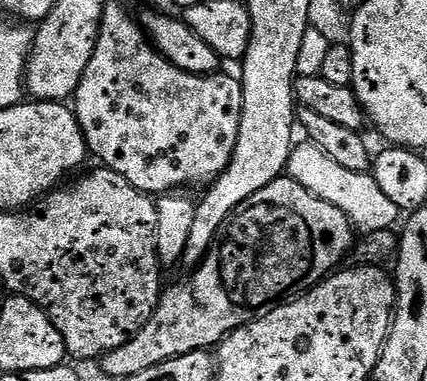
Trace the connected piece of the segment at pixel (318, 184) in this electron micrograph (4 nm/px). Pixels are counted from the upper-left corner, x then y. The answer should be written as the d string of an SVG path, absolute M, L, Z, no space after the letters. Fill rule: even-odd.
M293 153L288 162L287 178L298 181L302 189L314 193L322 201L330 201L330 205L347 211L349 219L359 230L361 227L364 235L395 228L395 223L401 222L402 212L398 205L394 205L394 201L390 201L390 197L386 197L386 193L378 189L378 181L374 181L371 173L354 173L350 169L342 169L342 165L330 161L330 157L319 153L311 154Z

